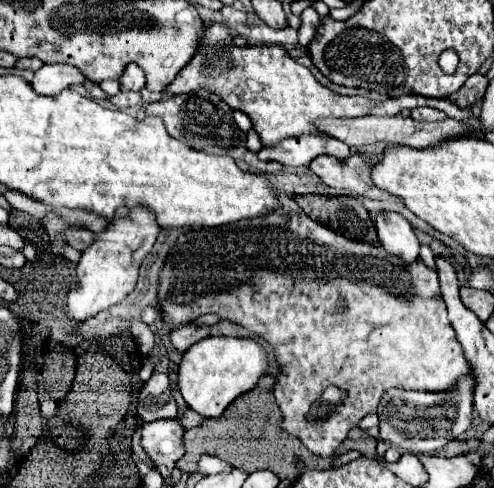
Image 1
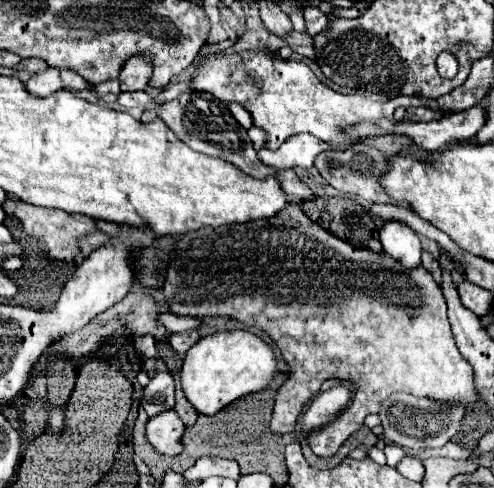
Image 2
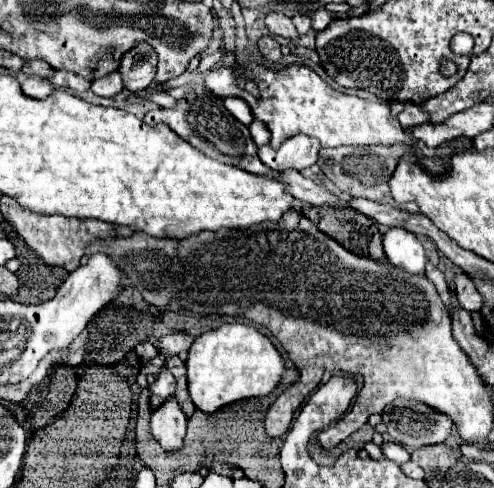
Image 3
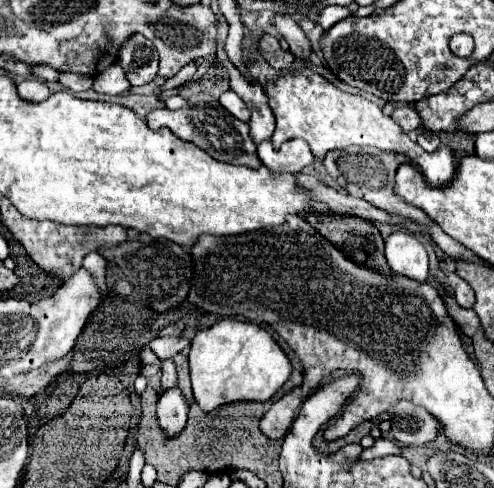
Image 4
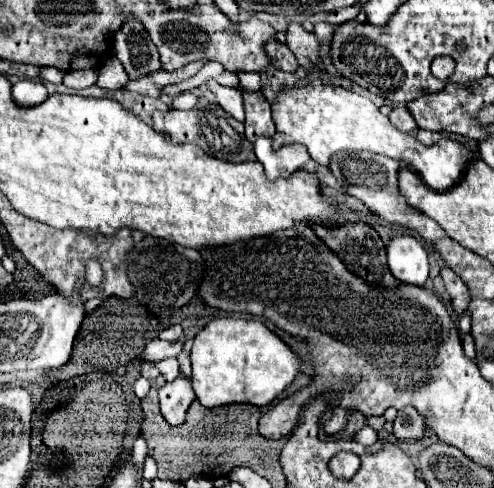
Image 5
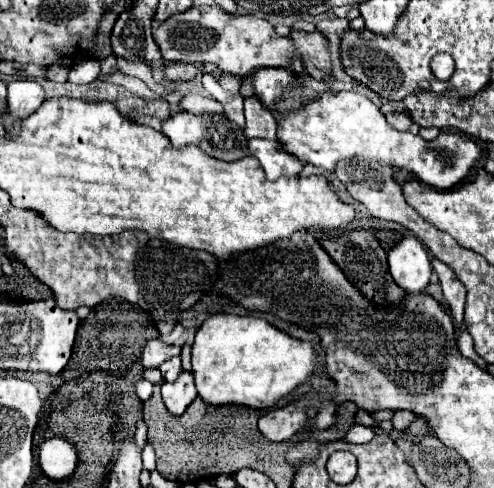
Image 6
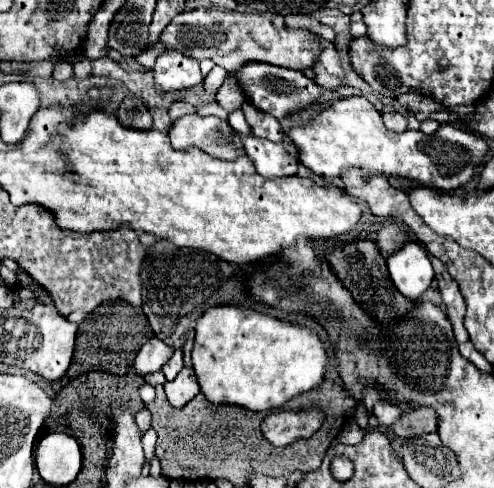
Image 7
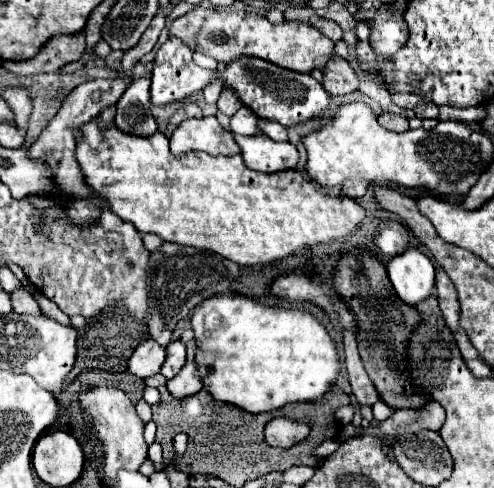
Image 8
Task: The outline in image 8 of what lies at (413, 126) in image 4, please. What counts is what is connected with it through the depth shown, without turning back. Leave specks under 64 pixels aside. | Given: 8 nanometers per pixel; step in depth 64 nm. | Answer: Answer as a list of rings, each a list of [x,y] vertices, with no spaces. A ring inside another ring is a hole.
[[[384,112],[378,116],[378,122],[392,132],[406,132],[408,130],[408,118],[400,116],[400,114],[392,114],[392,112]]]

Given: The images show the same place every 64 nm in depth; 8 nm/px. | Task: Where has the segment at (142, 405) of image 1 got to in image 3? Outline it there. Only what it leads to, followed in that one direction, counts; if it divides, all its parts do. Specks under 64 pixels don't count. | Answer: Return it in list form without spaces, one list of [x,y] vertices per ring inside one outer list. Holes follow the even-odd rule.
[[[162,368],[156,382],[150,386],[150,392],[152,392],[150,406],[152,406],[152,410],[158,408],[164,400],[168,400],[168,396],[172,396],[174,390],[176,390],[176,380],[174,380],[172,372],[168,368]]]

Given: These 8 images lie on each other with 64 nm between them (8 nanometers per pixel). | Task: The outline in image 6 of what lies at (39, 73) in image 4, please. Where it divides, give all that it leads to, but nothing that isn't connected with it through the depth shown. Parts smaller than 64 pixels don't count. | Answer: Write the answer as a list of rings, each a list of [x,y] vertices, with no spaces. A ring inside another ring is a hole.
[[[50,66],[46,78],[48,80],[54,80],[54,82],[66,82],[68,80],[68,72],[70,70],[66,66]]]

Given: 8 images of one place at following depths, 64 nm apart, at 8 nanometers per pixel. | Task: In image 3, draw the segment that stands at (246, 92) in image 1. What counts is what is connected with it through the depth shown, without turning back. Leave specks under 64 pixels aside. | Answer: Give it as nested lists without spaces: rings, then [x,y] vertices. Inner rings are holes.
[[[238,64],[220,66],[208,74],[206,86],[220,98],[238,96],[246,100],[254,118],[268,124],[272,132],[272,140],[270,140],[272,148],[278,148],[286,138],[292,138],[296,134],[306,134],[316,138],[322,148],[338,148],[338,146],[350,146],[350,144],[356,144],[356,146],[404,144],[408,148],[416,148],[412,146],[414,142],[408,136],[408,132],[402,130],[398,120],[390,114],[388,104],[370,102],[358,96],[342,94],[334,90],[332,86],[328,86],[314,70],[302,64],[294,64],[282,70],[268,70],[266,66],[258,66],[258,64],[250,64],[248,68],[250,70],[244,70]],[[238,74],[252,78],[258,84],[260,98],[254,98],[252,94],[240,90],[234,84]]]

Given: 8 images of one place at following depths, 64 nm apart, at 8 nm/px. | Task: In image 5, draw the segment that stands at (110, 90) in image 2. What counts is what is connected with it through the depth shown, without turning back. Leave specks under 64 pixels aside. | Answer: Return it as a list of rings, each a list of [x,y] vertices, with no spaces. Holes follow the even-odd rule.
[[[110,56],[100,66],[100,76],[98,76],[96,84],[100,88],[106,88],[106,90],[118,90],[118,88],[124,88],[128,84],[128,74],[116,56]]]

